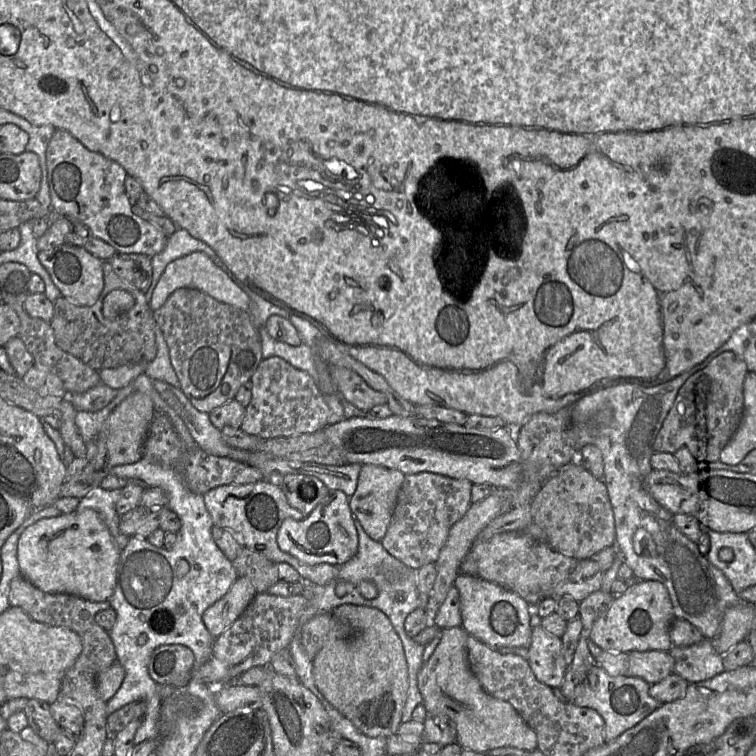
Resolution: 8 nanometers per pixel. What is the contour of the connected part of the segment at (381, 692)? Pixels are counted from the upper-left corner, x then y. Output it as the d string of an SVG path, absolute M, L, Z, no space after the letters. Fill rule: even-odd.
M342 605L330 613L342 624L331 628L313 660L316 687L365 735L387 738L398 733L407 700L409 673L401 639L390 619L377 608L355 605Z

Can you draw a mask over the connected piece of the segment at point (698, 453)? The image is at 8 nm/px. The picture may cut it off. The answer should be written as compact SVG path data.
M724 352L717 357L715 357L704 369L694 373L691 375L684 384L680 387L673 404L665 417L661 428L659 429L657 436L655 437L655 440L653 442L653 451L654 452L664 452L664 453L671 453L673 454L680 448L686 448L690 454L693 456L696 462L717 462L720 461L720 456L722 450L726 447L726 445L730 442L732 437L734 436L735 432L737 431L741 420L743 416L744 411L744 394L743 394L743 387L744 387L744 380L748 373L747 365L746 363L739 358L735 353L733 352Z

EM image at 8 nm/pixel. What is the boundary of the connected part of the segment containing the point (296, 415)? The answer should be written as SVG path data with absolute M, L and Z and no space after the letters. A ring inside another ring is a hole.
M263 359L252 375L252 397L245 407L240 429L263 439L293 436L323 430L328 426L329 408L313 378L284 359Z

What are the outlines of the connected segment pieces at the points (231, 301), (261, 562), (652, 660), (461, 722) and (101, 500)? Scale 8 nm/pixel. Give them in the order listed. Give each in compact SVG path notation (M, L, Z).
M193 252L170 262L162 273L150 300L150 309L155 311L162 307L176 290L181 288L197 289L215 300L246 311L250 314L253 324L262 328L258 310L252 306L248 294L213 260L203 252Z
M243 547L232 562L239 576L248 578L257 593L264 593L279 581L277 564L257 551Z
M631 651L626 676L641 678L650 685L674 673L674 659L668 651Z
M461 626L440 631L438 646L417 676L427 715L448 716L456 725L457 743L477 753L488 753L503 747L528 752L537 749L535 731L510 703L489 695L471 671L466 646L469 634Z
M101 486L89 491L80 499L76 510L92 509L100 514L118 548L122 551L129 540L119 531L120 516L116 512L116 503L120 498L122 489L107 490Z

